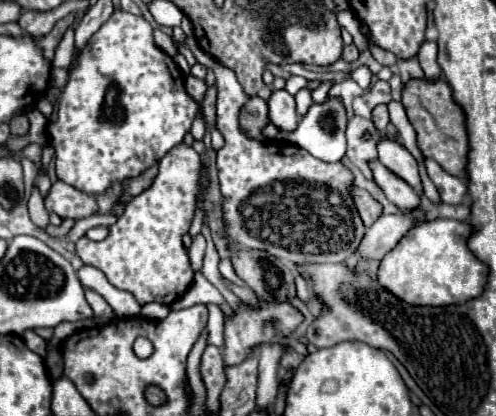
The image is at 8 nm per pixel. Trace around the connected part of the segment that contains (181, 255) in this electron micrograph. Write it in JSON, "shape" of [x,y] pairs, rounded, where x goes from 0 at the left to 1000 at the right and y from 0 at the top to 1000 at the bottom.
{"shape":[[[373,344],[353,349],[325,387],[321,387],[321,416],[313,421],[300,454],[268,474],[248,517],[236,526],[232,541],[220,546],[220,565],[208,579],[183,579],[179,570],[163,570],[155,579],[155,613],[175,637],[192,637],[212,656],[220,680],[236,695],[268,704],[268,714],[280,724],[280,733],[292,728],[329,728],[345,733],[357,724],[389,680],[389,647],[381,632],[377,599],[369,594],[369,565],[381,555],[389,517],[393,517],[393,469],[401,450],[401,411],[405,411],[405,377],[393,358],[385,358]]]}

